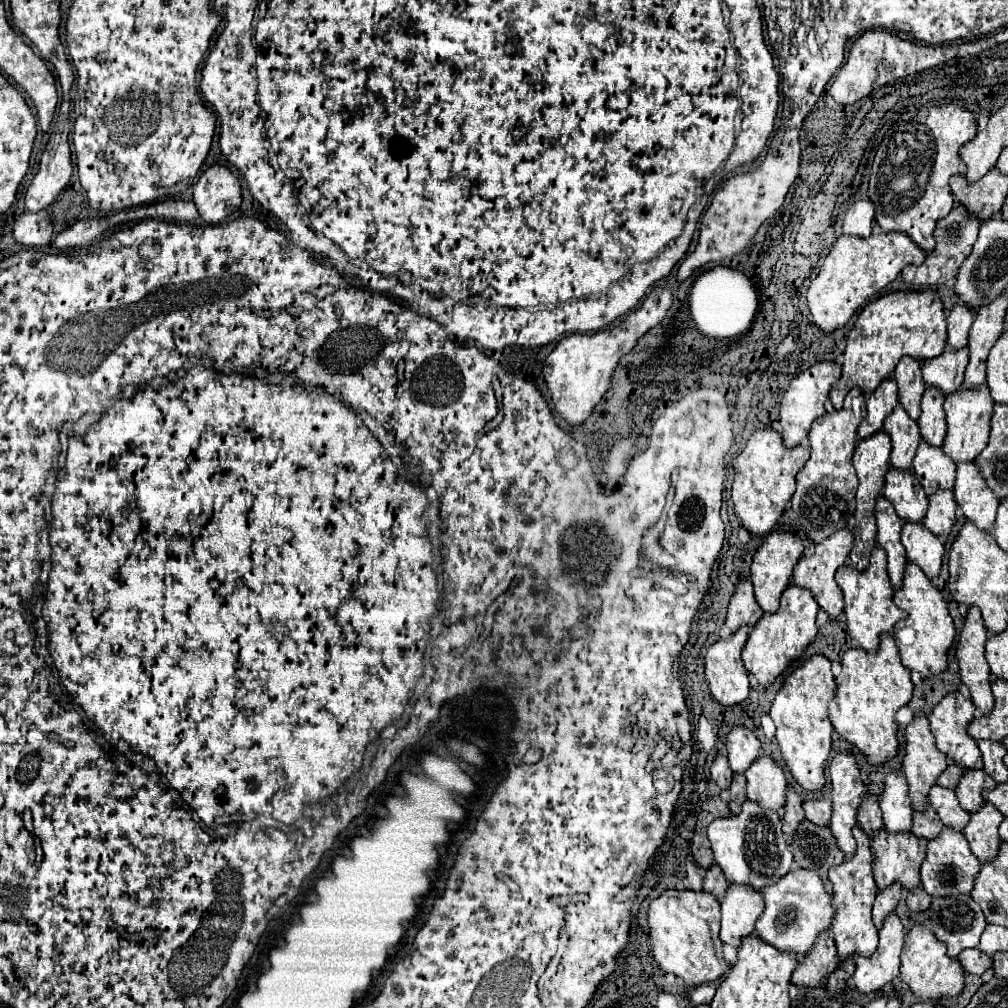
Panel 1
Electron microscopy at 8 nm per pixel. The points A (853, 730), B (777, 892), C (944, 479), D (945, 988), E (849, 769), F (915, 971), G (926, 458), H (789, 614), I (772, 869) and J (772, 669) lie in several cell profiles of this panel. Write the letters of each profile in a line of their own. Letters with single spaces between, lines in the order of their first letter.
A
B
C G
D F
E
H J
I

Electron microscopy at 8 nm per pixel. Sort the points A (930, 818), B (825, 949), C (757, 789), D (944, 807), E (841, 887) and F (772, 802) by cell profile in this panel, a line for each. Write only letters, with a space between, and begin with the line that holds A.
A
B
C F
D
E

